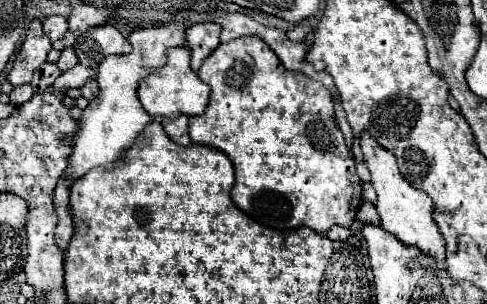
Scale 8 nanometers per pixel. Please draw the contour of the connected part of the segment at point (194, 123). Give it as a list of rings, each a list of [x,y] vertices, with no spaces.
[[[256,35],[222,43],[198,69],[210,85],[210,103],[202,115],[190,117],[190,139],[226,151],[236,169],[232,199],[260,225],[290,231],[310,227],[326,233],[332,225],[350,227],[362,201],[362,181],[354,167],[354,157],[334,117],[330,91],[302,73],[286,71],[276,53]]]

